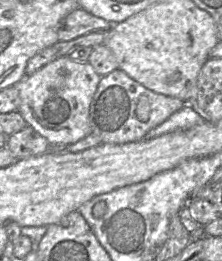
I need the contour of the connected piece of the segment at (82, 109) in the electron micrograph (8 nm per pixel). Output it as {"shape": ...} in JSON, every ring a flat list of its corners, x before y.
{"shape":[[68,55,57,57,16,84,20,96,18,111,51,146,76,143,92,133,90,105,101,78,88,61,79,62]]}

